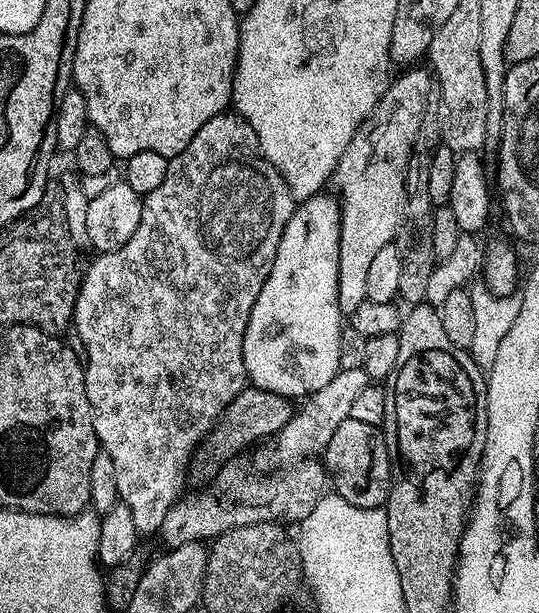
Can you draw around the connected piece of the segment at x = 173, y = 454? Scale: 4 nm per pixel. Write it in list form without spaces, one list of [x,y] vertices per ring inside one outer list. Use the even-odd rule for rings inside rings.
[[[225,110],[220,115],[210,118],[198,134],[177,156],[168,161],[165,180],[149,196],[143,197],[142,218],[138,230],[121,248],[113,252],[97,255],[96,261],[83,273],[80,291],[76,293],[76,305],[72,315],[74,332],[85,343],[88,359],[84,364],[84,385],[86,398],[90,398],[90,410],[94,418],[96,438],[100,441],[103,452],[110,454],[114,462],[114,474],[118,477],[118,494],[120,500],[134,514],[134,526],[142,534],[159,533],[166,510],[180,499],[184,488],[184,471],[193,463],[194,457],[202,443],[211,432],[216,419],[226,410],[232,401],[232,364],[244,363],[244,331],[250,322],[250,310],[258,298],[258,290],[266,282],[274,266],[274,254],[278,254],[278,242],[282,242],[282,230],[290,222],[296,210],[297,201],[292,198],[290,186],[286,186],[284,175],[260,152],[260,137],[254,134],[247,120]]]

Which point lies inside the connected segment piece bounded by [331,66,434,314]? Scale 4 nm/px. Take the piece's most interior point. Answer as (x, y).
(371, 177)

